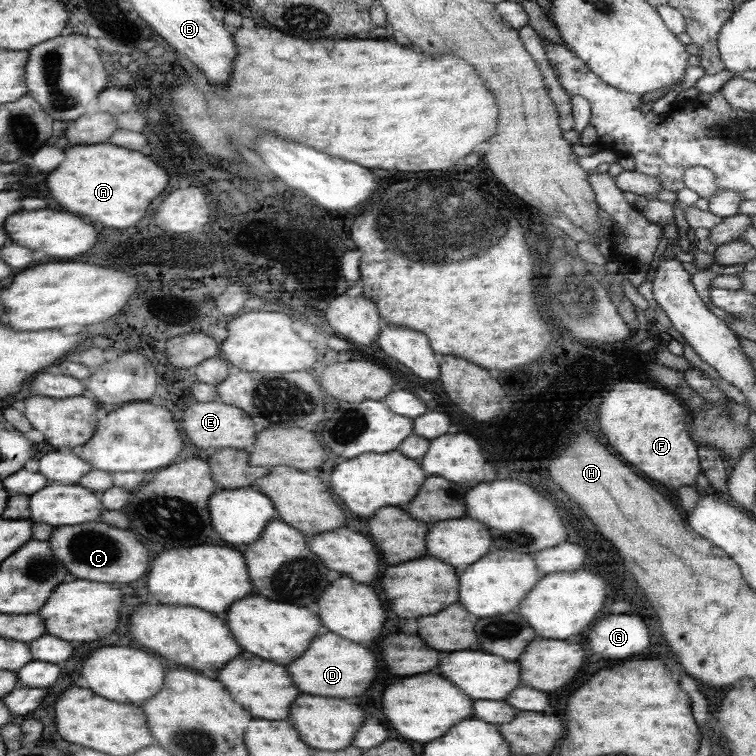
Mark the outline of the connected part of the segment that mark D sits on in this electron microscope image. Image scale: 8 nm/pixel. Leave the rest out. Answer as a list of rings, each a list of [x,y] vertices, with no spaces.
[[[324,634],[316,644],[312,644],[312,652],[308,656],[302,656],[296,660],[296,664],[290,664],[292,676],[296,676],[296,684],[304,688],[306,694],[314,696],[336,696],[336,698],[350,698],[350,696],[362,696],[366,690],[370,690],[376,674],[378,674],[378,656],[352,640],[346,640],[338,634]]]

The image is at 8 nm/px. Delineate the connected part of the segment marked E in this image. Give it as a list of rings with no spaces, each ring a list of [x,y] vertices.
[[[217,401],[196,402],[180,412],[183,420],[184,432],[198,448],[238,448],[238,450],[254,450],[254,440],[258,426],[254,424],[252,416],[248,416],[244,409],[236,405],[224,404]]]

